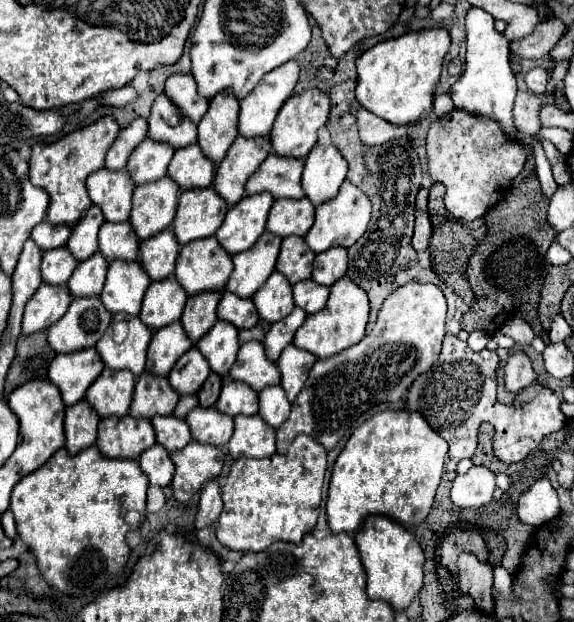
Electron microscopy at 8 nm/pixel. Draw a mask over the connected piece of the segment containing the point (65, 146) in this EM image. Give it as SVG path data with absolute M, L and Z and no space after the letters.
M102 117L96 123L68 133L56 143L50 145L34 145L30 165L30 183L44 189L50 195L50 207L46 211L46 221L52 225L68 225L74 227L88 211L90 197L86 193L88 175L100 171L104 167L104 157L118 137L118 123L112 117Z

